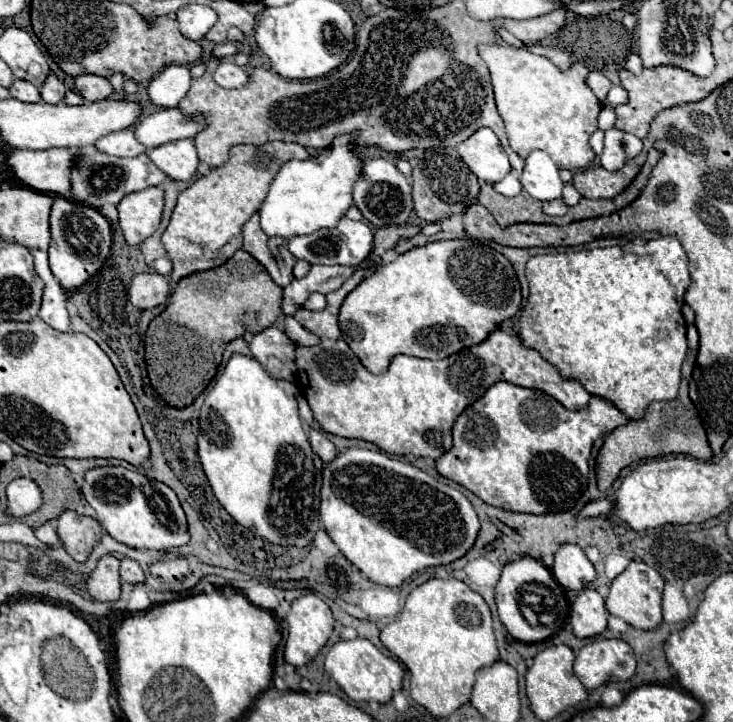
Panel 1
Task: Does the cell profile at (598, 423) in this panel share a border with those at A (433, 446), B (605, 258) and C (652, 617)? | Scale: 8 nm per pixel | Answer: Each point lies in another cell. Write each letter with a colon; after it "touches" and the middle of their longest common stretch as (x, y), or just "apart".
A: touches (516, 385)
B: touches (612, 403)
C: apart

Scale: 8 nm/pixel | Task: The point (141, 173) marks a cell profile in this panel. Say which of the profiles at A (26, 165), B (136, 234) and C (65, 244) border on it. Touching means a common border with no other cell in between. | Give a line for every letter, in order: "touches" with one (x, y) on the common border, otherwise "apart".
A: touches (69, 174)
B: touches (137, 191)
C: touches (83, 204)

